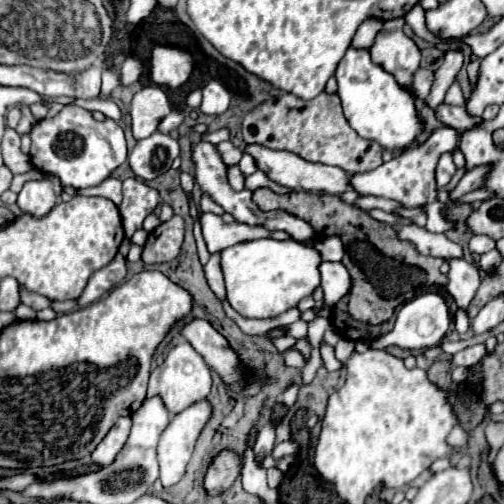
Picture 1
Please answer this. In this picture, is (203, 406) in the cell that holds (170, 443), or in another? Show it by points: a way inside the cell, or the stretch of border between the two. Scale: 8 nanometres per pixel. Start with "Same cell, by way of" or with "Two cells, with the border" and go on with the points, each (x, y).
Same cell, by way of (188, 424)

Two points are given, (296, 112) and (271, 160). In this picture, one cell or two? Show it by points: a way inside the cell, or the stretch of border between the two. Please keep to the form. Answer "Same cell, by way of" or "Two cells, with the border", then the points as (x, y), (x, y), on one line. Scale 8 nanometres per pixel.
Two cells, with the border (246, 144), (261, 144), (263, 147), (268, 147), (275, 151), (290, 151), (302, 157), (305, 161), (342, 167), (342, 170), (349, 171), (352, 174)

